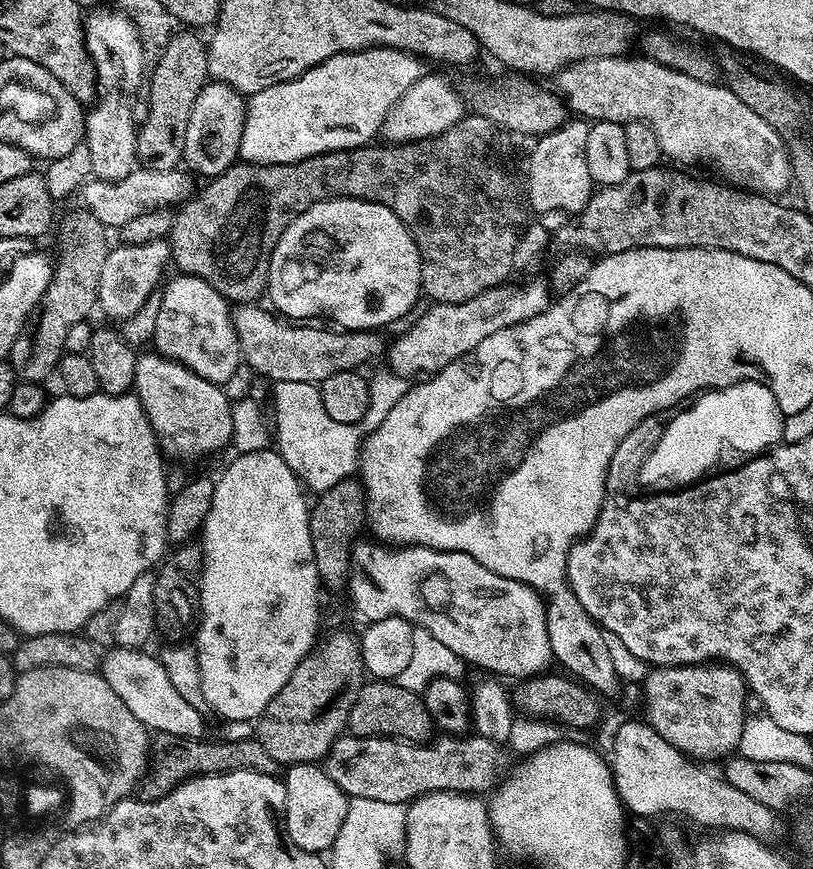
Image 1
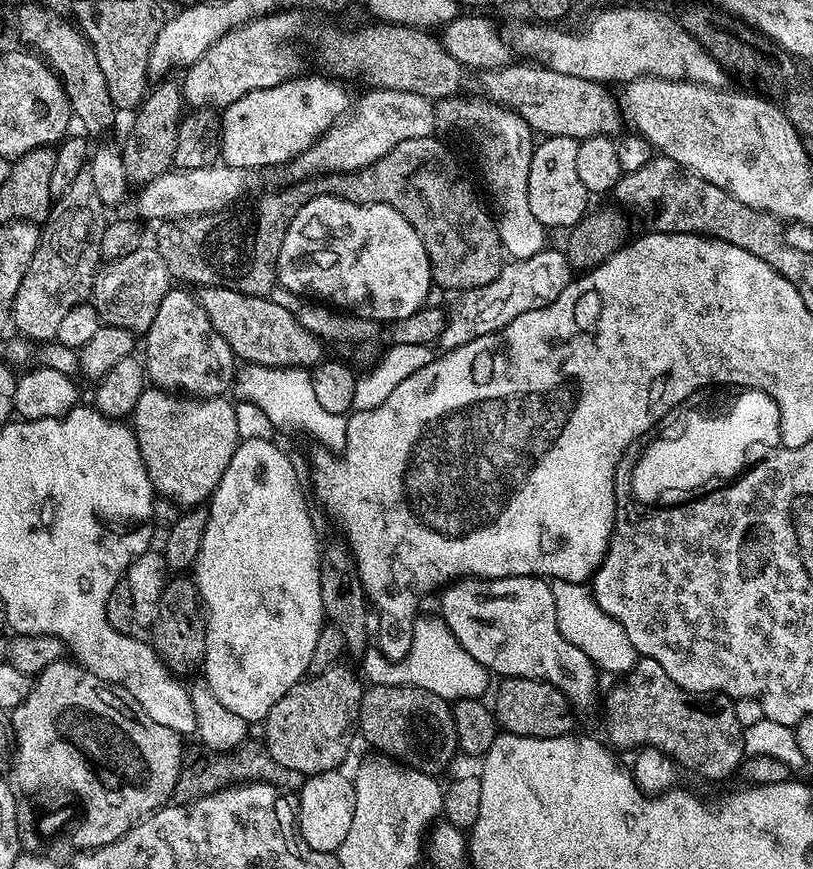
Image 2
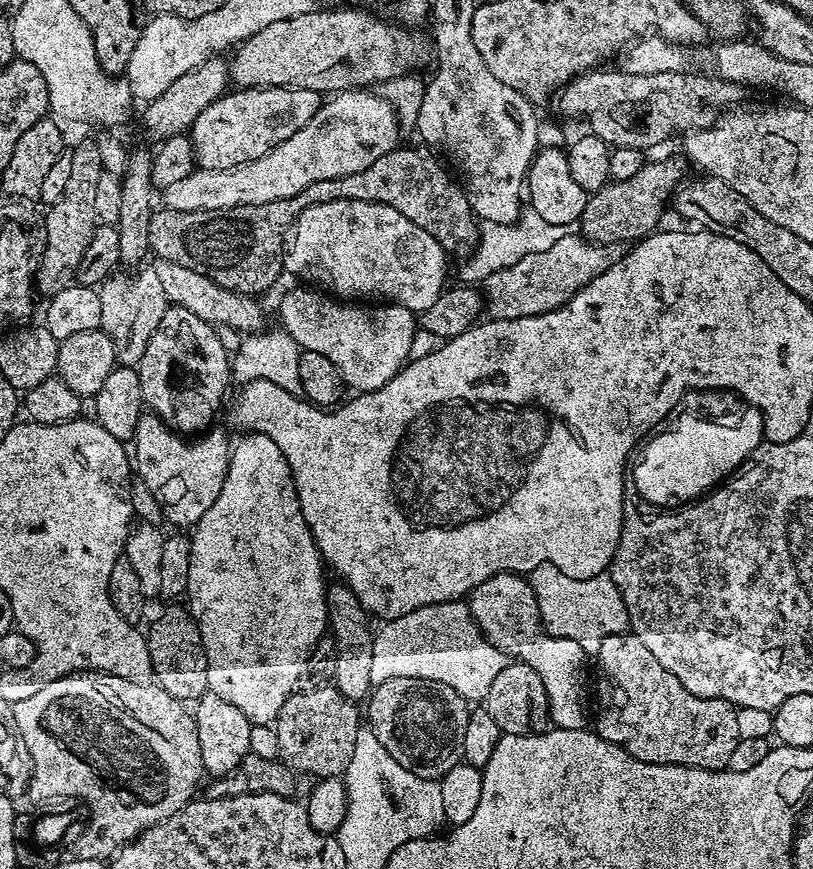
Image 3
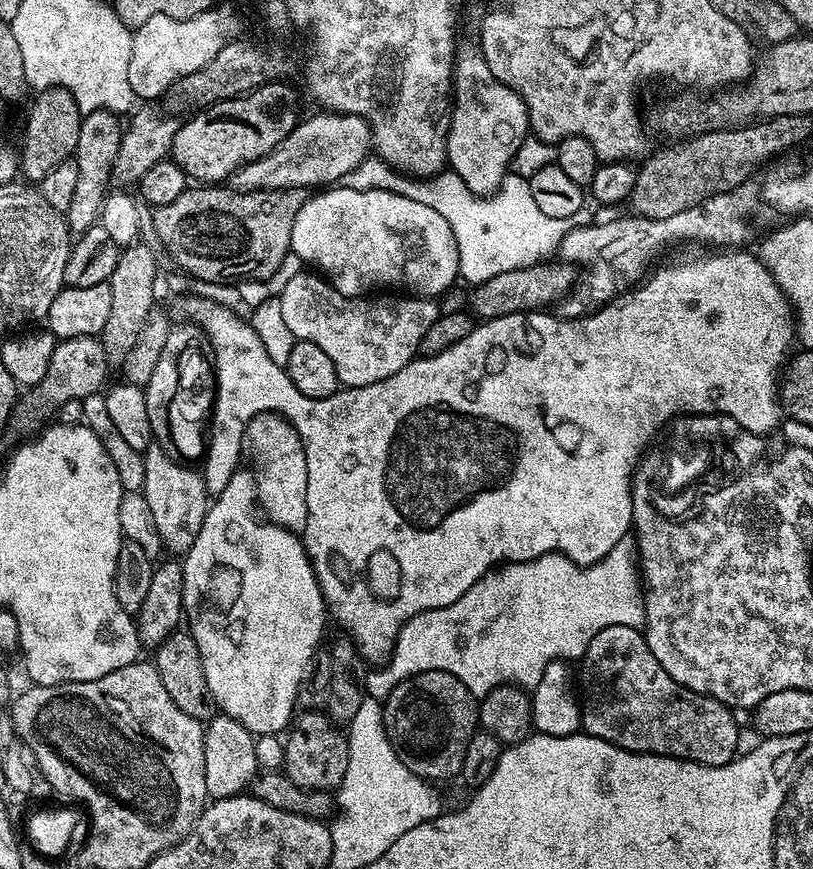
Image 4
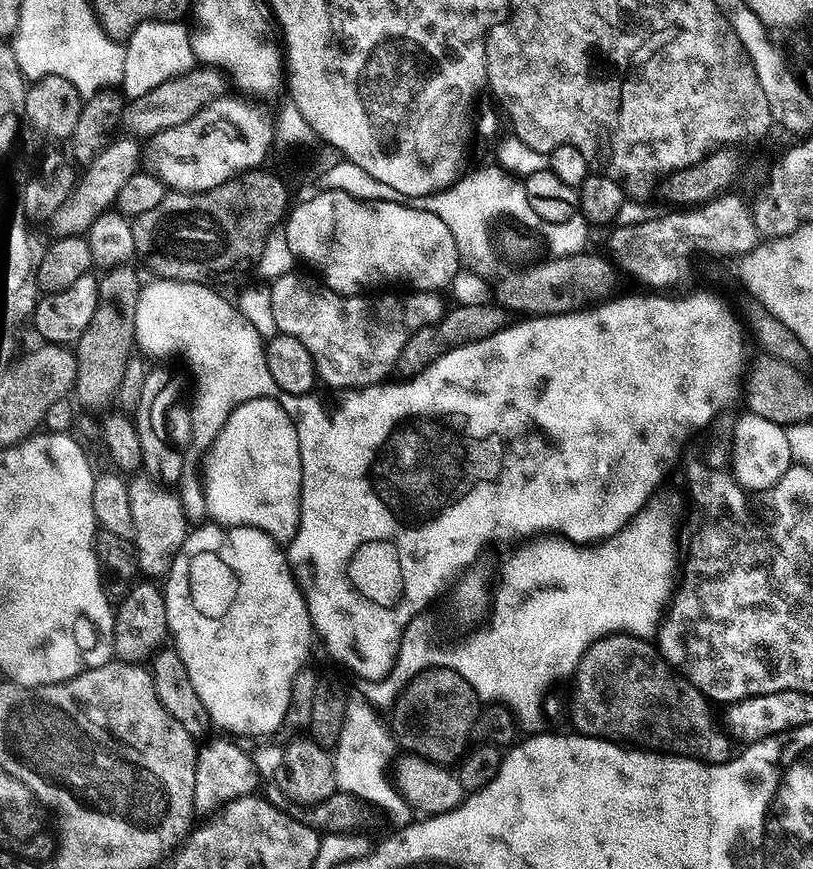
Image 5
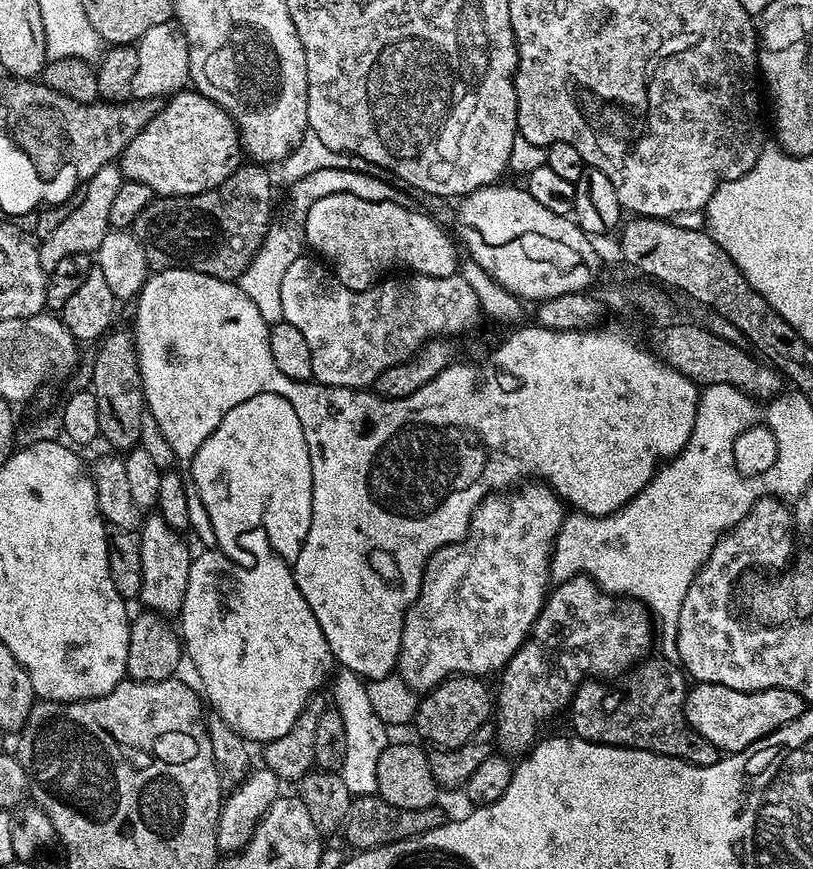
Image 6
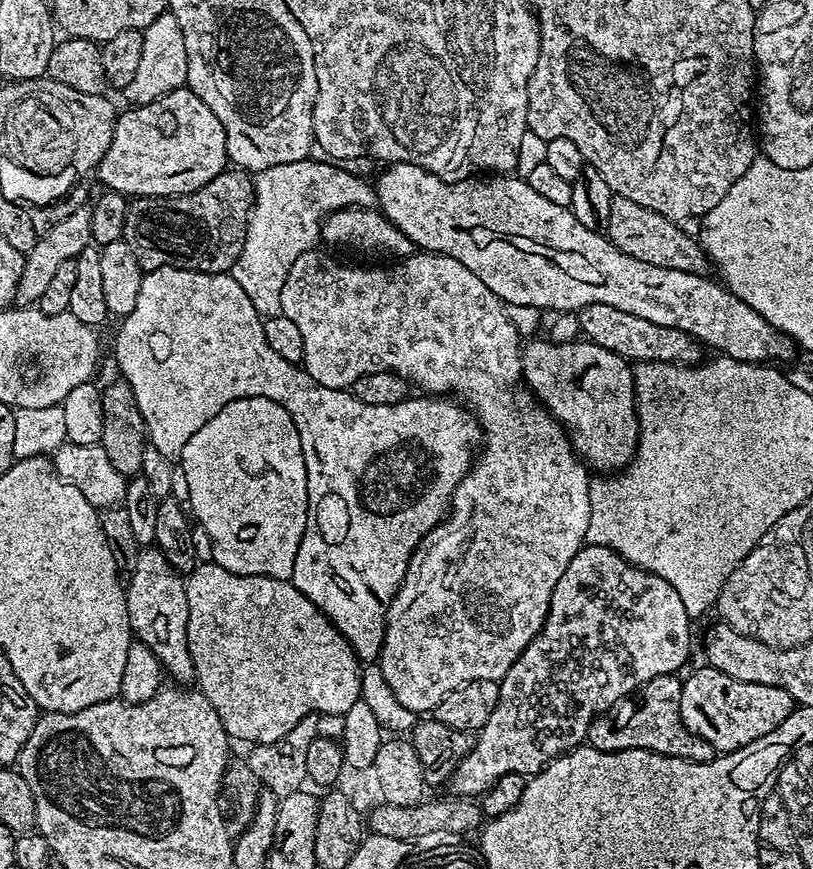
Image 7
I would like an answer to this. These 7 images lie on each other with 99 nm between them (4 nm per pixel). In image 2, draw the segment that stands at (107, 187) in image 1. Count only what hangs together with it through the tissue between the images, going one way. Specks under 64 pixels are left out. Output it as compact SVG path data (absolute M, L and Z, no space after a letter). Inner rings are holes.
M223 162L198 170L176 168L163 172L149 184L139 185L137 192L140 193L136 196L135 215L141 221L163 222L177 220L183 216L205 216L208 212L220 212L223 208L235 205L243 197L240 195L248 188L248 176L249 169L235 168Z

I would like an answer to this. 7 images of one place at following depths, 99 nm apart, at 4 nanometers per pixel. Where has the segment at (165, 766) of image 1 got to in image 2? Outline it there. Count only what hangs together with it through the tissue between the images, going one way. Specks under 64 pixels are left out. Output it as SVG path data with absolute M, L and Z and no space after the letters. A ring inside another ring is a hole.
M245 742L228 752L200 750L197 756L189 755L180 767L180 777L172 791L172 800L177 804L189 804L198 798L206 798L223 788L234 788L241 784L269 784L285 794L299 793L305 777L298 770L289 770L282 762L274 762L263 743Z

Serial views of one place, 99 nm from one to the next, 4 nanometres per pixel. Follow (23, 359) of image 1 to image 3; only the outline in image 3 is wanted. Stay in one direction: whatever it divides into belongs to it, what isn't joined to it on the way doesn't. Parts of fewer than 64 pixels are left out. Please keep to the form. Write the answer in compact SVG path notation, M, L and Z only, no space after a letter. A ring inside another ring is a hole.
M84 140L77 148L71 149L71 154L70 179L66 190L62 190L62 198L51 204L44 216L45 244L35 271L35 287L41 293L44 291L45 297L48 298L76 280L76 271L82 262L82 254L86 254L86 246L90 246L90 238L94 238L94 230L98 223L94 201L98 178L102 178L105 170L97 141Z

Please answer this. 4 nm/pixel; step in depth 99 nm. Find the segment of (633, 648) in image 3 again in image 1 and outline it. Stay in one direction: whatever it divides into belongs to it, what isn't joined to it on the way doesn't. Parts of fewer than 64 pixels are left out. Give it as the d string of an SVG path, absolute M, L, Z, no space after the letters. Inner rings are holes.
M709 662L678 664L675 668L656 666L649 672L652 673L644 680L644 708L648 711L646 721L666 742L697 762L716 760L719 756L728 758L737 751L746 721L744 707L750 701L748 685L737 668L723 662Z

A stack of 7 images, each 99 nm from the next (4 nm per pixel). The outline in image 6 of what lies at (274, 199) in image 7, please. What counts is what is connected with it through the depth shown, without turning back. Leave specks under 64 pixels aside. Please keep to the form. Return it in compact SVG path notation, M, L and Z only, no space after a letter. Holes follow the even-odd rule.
M316 168L313 172L306 173L301 180L293 182L288 196L292 199L292 216L296 220L284 220L281 224L276 222L269 227L262 246L256 251L250 266L246 266L246 270L240 275L238 281L246 298L250 298L254 306L258 306L258 314L262 314L262 318L270 326L280 323L284 318L282 314L282 277L285 276L290 262L297 260L305 251L306 241L301 221L308 213L311 204L318 202L318 198L326 198L335 192L352 192L354 198L366 198L366 202L399 201L401 199L399 192L401 189L391 179L380 174L373 174L371 171L368 172L355 172L352 168Z

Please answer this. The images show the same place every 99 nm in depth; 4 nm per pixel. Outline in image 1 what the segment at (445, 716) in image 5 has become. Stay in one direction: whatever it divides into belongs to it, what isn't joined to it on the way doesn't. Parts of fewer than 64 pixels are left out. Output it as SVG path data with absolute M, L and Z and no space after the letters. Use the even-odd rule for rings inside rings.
M372 678L358 690L358 698L354 698L347 731L354 736L394 736L398 740L422 744L433 739L434 725L417 693L406 690L401 684Z

